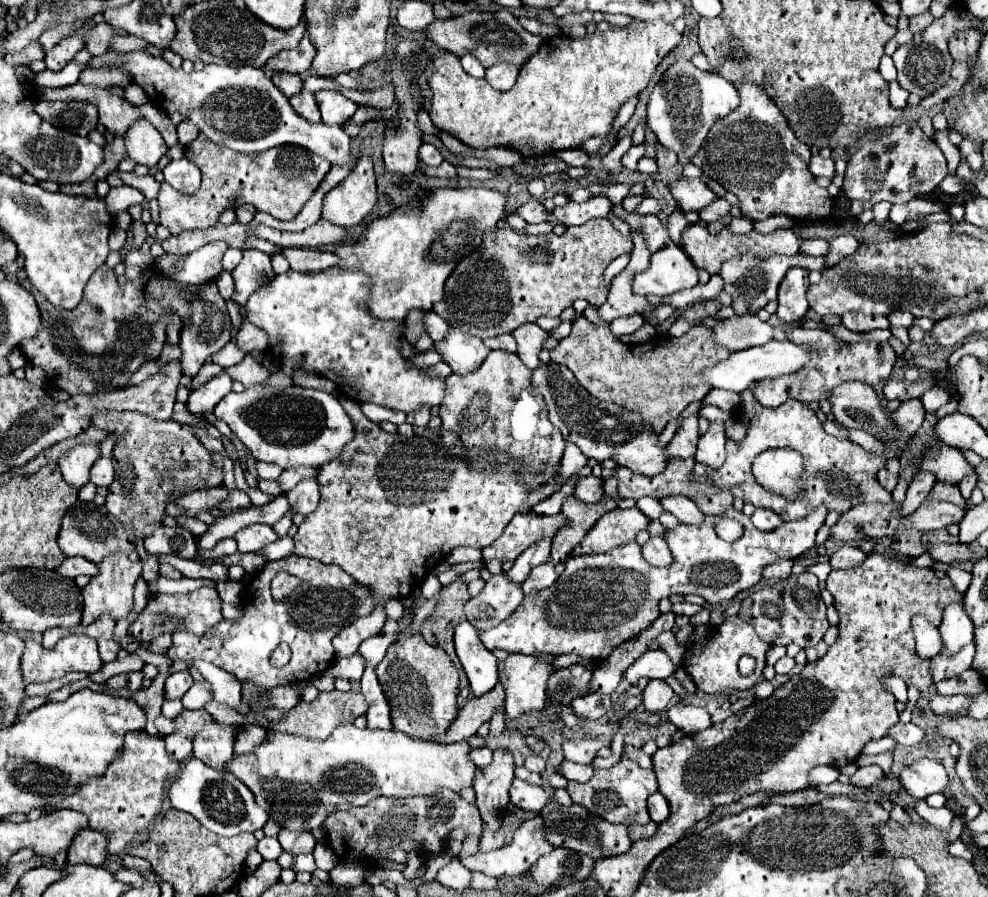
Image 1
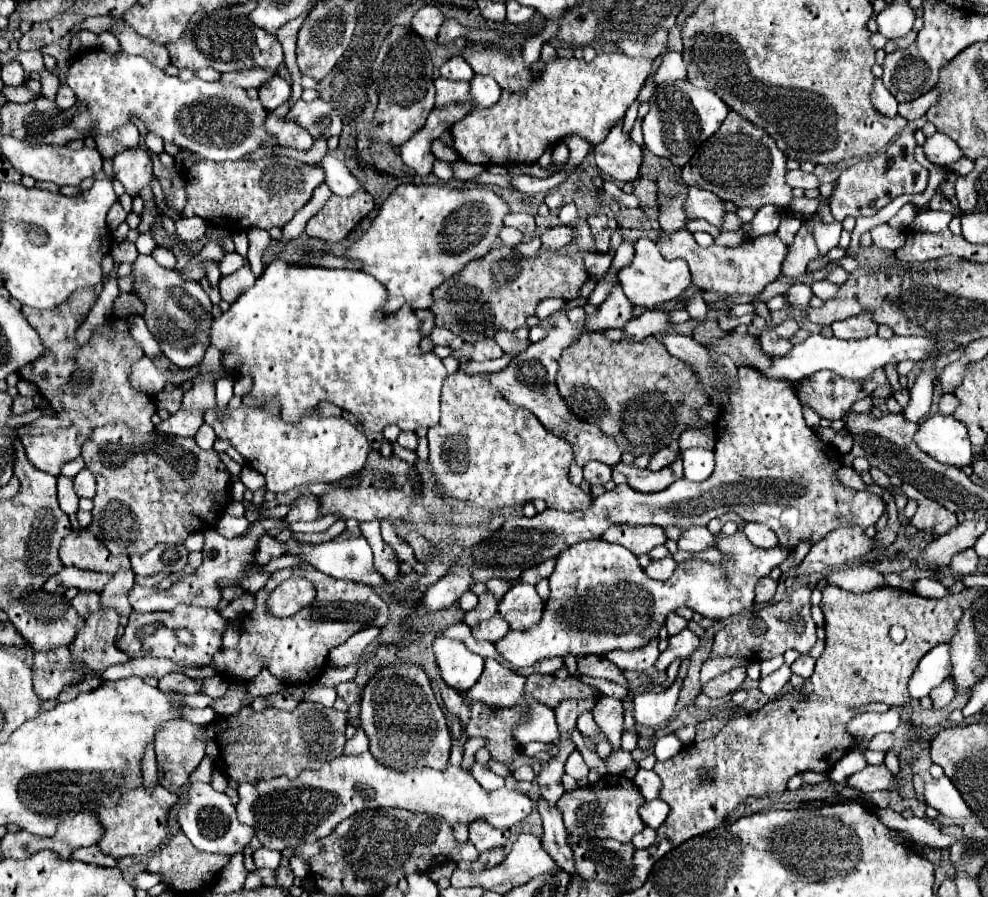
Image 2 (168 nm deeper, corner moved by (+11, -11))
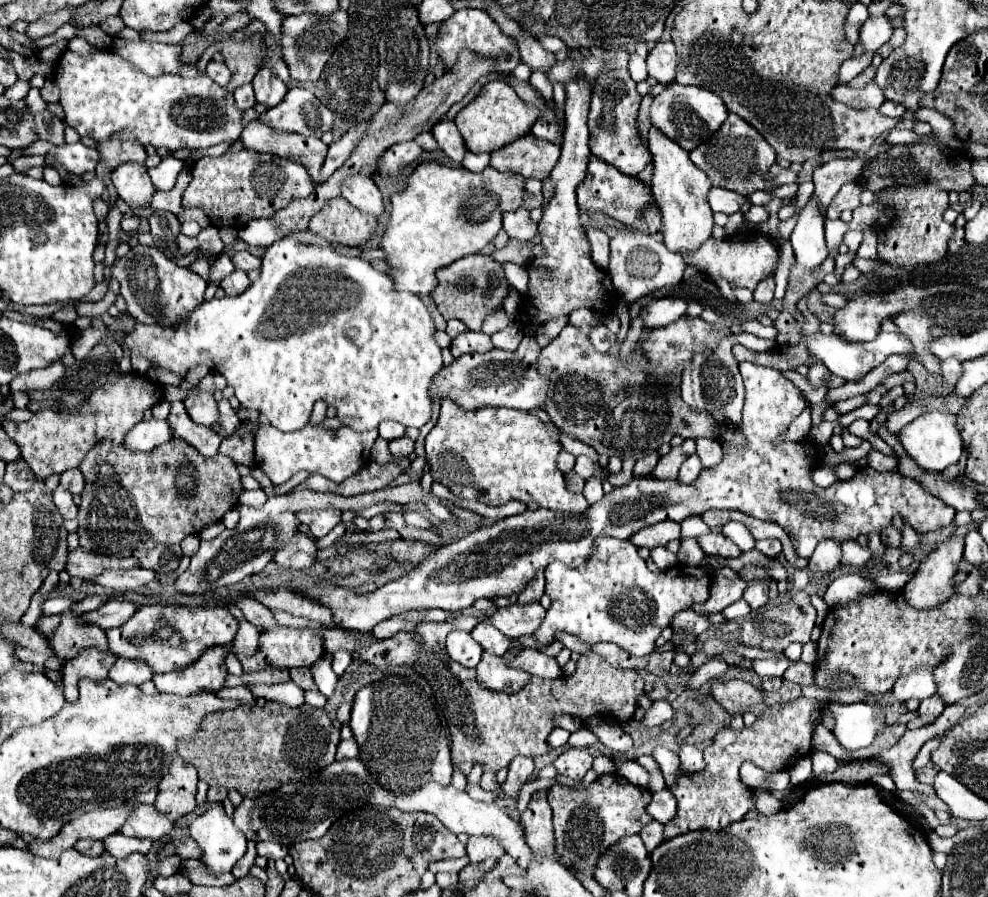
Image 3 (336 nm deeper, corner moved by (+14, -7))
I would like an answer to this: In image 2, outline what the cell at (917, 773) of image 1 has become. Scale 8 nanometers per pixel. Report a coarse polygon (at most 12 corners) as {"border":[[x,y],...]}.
{"border":[[946,776],[926,782],[926,806],[948,818],[972,816]]}

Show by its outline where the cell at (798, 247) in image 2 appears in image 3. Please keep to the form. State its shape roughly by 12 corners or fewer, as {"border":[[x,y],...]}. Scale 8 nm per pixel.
{"border":[[831,160],[815,168],[815,198],[825,210],[865,160]]}

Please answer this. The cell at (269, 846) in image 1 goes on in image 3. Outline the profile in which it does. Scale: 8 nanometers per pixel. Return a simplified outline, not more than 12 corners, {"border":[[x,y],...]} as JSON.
{"border":[[259,842],[257,854],[279,860],[289,854],[289,846]]}

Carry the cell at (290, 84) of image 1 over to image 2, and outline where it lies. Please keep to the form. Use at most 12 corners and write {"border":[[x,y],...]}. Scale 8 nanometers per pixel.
{"border":[[274,76],[258,92],[264,108],[276,110],[290,98],[290,84]]}

